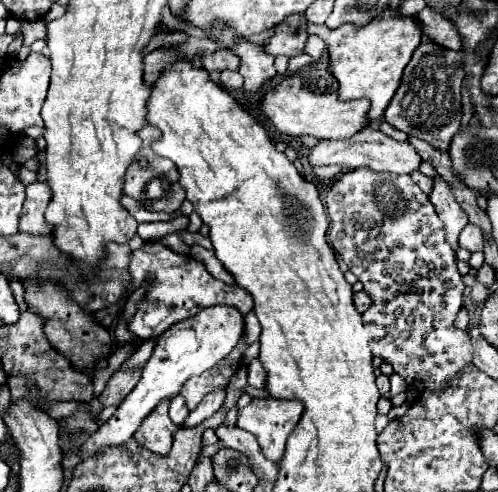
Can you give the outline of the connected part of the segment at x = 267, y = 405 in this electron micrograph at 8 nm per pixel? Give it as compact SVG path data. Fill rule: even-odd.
M252 398L252 402L238 412L236 426L256 436L262 454L278 462L284 456L288 434L298 424L304 406L298 400L276 400L276 398Z

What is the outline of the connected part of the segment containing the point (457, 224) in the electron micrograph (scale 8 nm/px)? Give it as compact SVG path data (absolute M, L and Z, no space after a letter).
M442 176L434 178L434 188L430 192L430 200L440 216L440 220L446 226L448 232L448 242L454 246L454 250L458 248L458 234L460 230L468 224L468 214L460 208L460 204L456 202L452 188L448 182L442 180Z

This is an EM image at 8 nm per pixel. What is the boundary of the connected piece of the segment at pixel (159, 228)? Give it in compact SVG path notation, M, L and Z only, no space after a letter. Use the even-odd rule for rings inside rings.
M180 216L180 218L174 218L170 222L152 222L152 224L140 224L138 226L138 236L144 240L144 242L158 242L160 238L172 234L172 232L178 232L178 230L186 230L188 228L188 218L186 216Z

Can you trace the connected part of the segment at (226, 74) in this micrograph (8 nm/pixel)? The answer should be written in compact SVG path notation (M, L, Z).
M224 70L220 72L220 84L230 90L238 90L242 88L242 76L236 70Z

